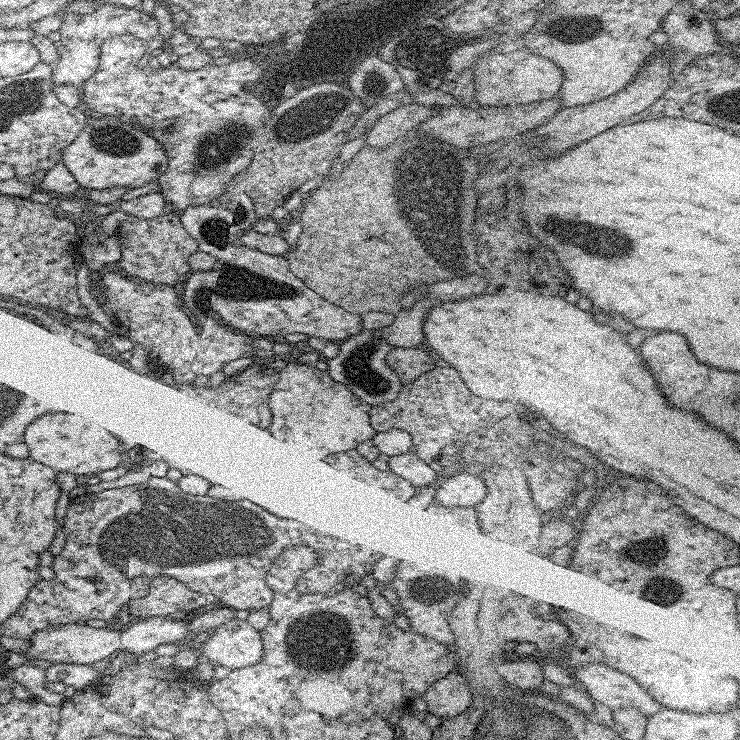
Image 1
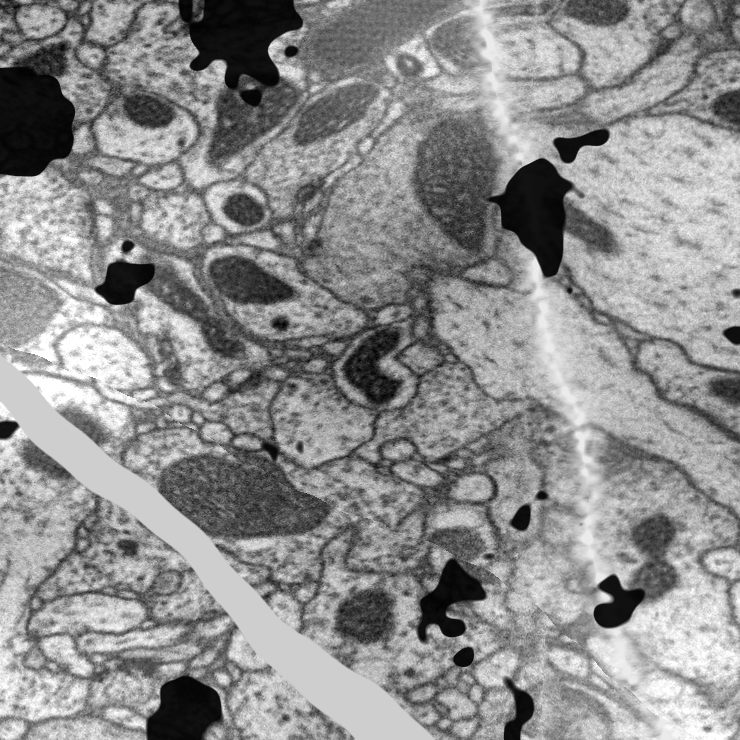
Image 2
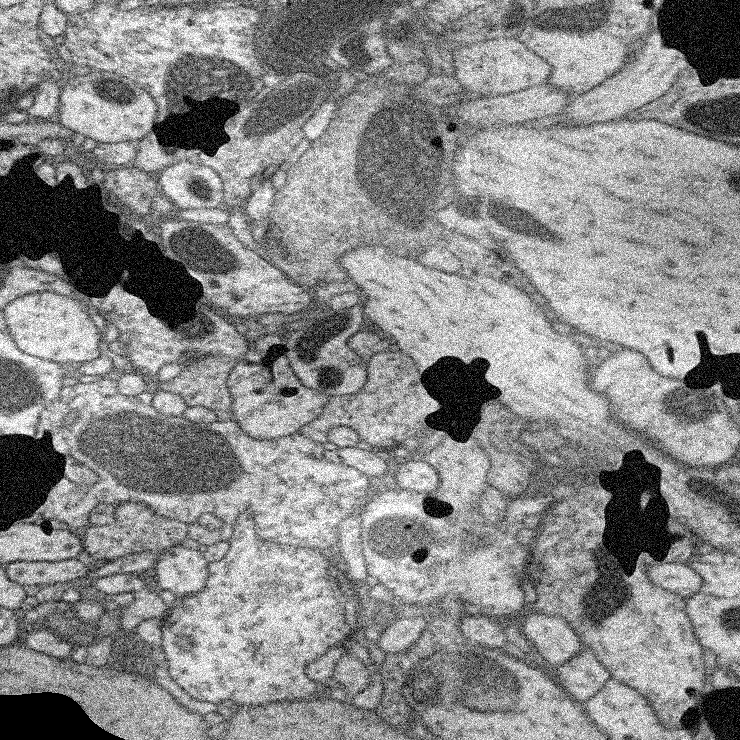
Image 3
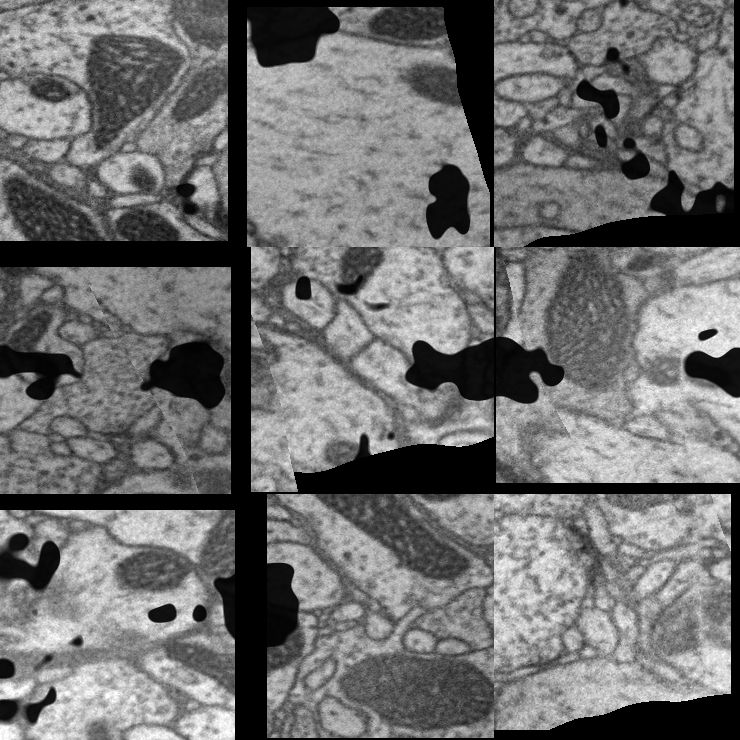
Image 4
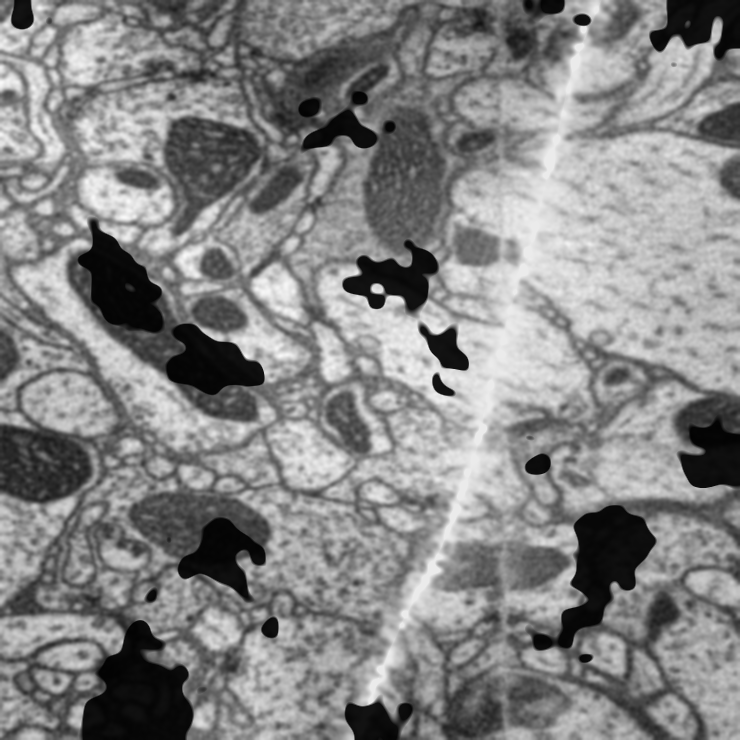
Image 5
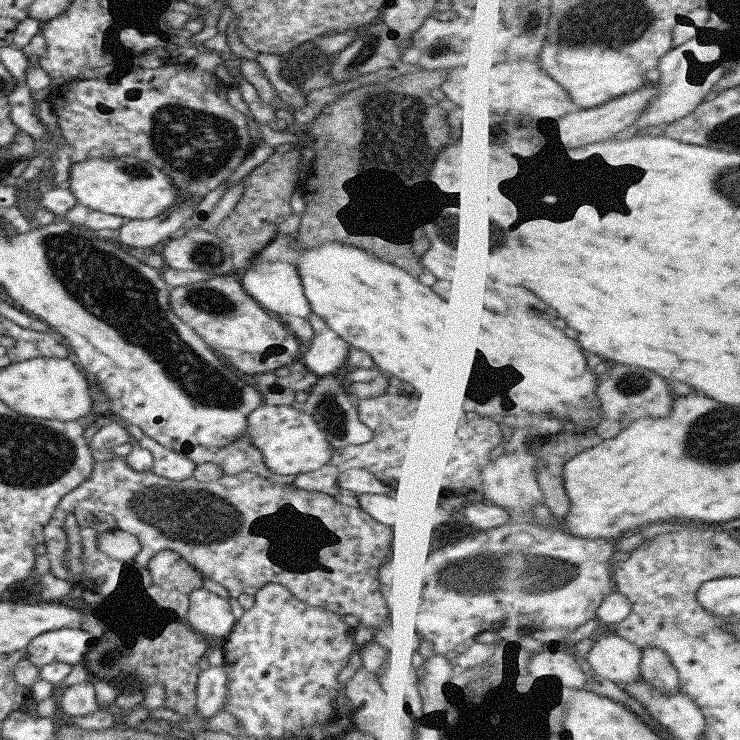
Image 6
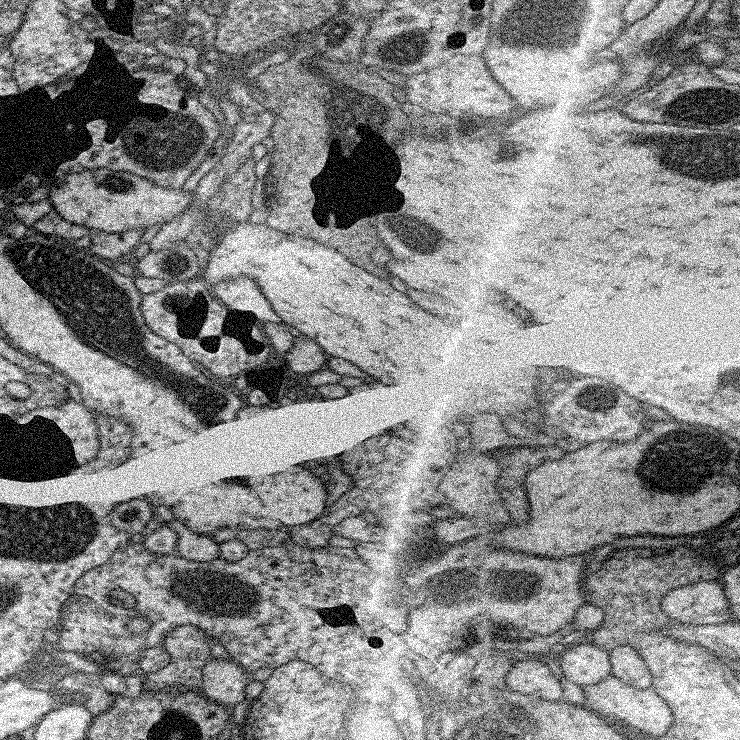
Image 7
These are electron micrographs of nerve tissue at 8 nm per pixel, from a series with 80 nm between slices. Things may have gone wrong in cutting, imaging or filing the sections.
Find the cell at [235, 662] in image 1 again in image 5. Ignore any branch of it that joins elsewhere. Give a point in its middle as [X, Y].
[217, 630]

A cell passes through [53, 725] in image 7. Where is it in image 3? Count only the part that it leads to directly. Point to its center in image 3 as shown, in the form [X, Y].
[41, 573]

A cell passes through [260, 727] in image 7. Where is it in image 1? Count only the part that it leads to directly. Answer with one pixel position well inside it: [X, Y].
[332, 667]

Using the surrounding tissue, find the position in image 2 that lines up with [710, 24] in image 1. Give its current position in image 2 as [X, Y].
[724, 23]

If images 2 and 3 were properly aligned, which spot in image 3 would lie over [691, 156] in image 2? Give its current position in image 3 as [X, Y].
[662, 163]

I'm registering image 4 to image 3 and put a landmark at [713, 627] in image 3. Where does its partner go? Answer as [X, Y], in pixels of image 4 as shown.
[468, 276]

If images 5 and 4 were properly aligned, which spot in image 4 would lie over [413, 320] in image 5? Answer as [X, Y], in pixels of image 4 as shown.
[599, 441]

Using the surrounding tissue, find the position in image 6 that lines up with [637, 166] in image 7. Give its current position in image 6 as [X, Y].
[682, 192]

